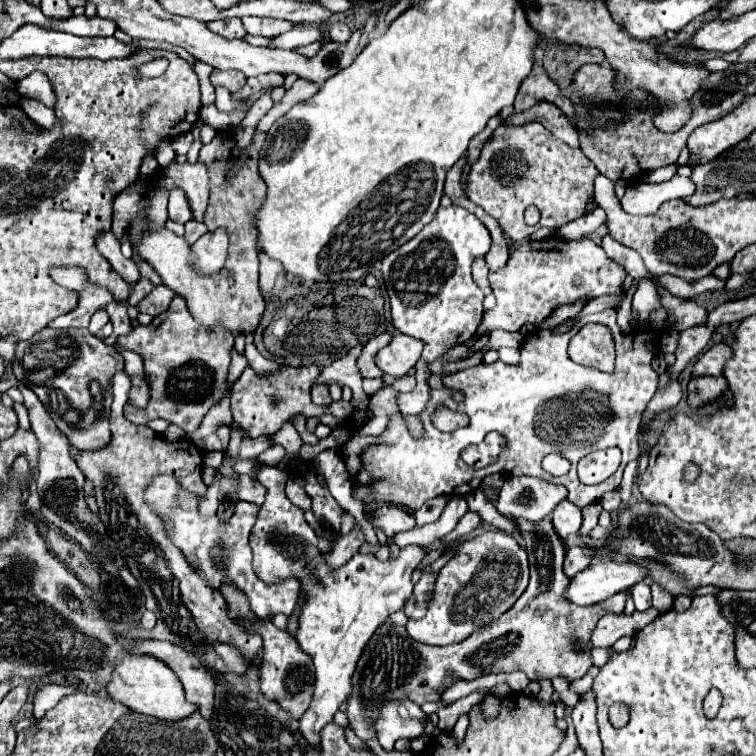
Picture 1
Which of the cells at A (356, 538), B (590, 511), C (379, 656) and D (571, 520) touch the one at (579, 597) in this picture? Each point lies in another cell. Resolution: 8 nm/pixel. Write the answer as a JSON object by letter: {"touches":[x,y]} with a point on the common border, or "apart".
{"A":"apart","B":"apart","C":{"touches":[586,605]},"D":"apart"}

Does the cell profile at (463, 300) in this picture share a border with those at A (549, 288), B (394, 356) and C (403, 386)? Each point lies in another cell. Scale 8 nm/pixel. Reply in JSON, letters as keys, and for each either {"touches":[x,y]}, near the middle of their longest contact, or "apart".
{"A":{"touches":[479,323]},"B":{"touches":[422,346]},"C":{"touches":[413,388]}}

